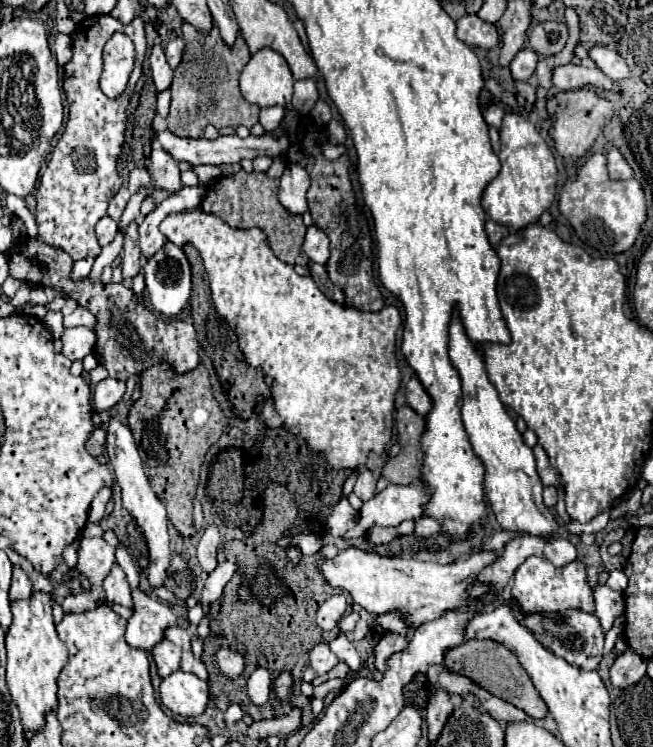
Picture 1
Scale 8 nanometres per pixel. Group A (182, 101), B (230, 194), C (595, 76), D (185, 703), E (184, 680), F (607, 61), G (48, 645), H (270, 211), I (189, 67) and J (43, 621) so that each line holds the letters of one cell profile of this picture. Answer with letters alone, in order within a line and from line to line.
A I
B H
C
D E
F
G J

